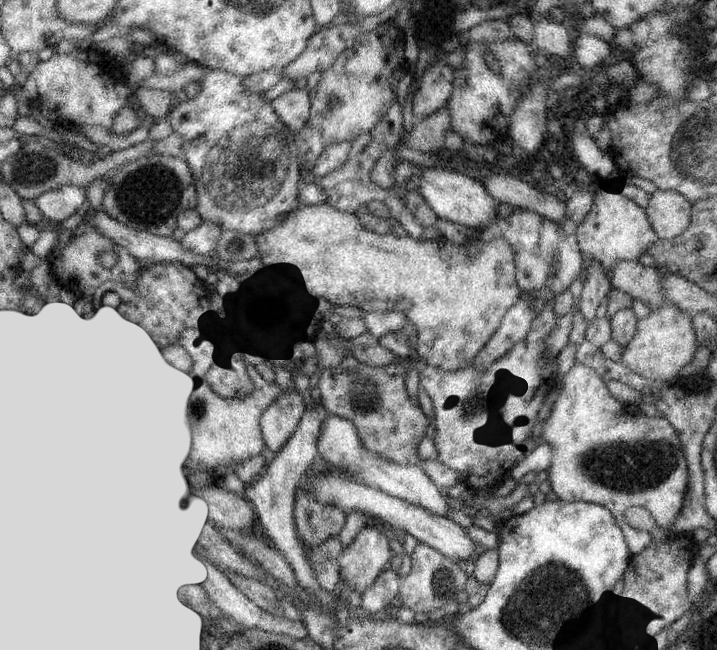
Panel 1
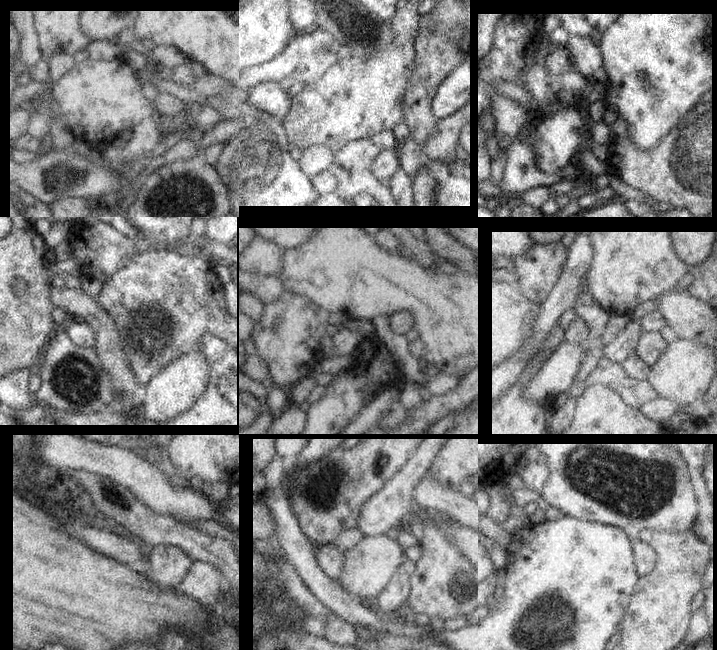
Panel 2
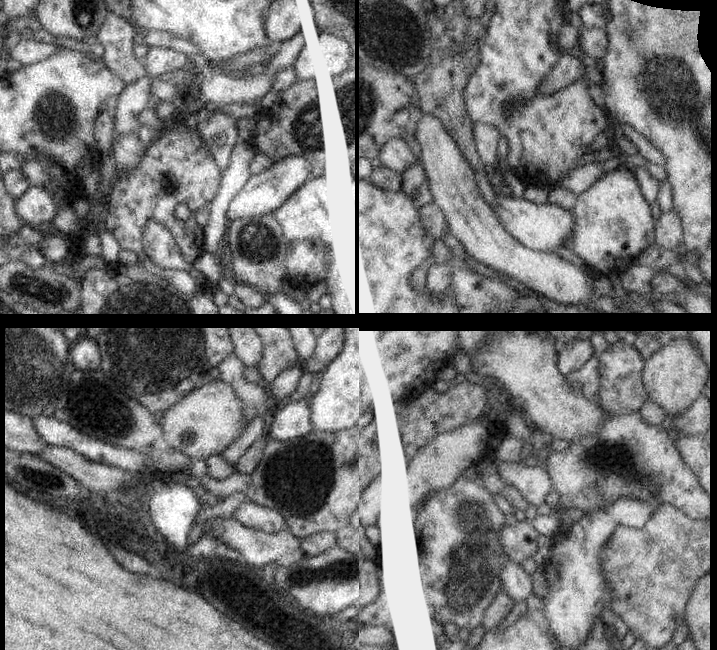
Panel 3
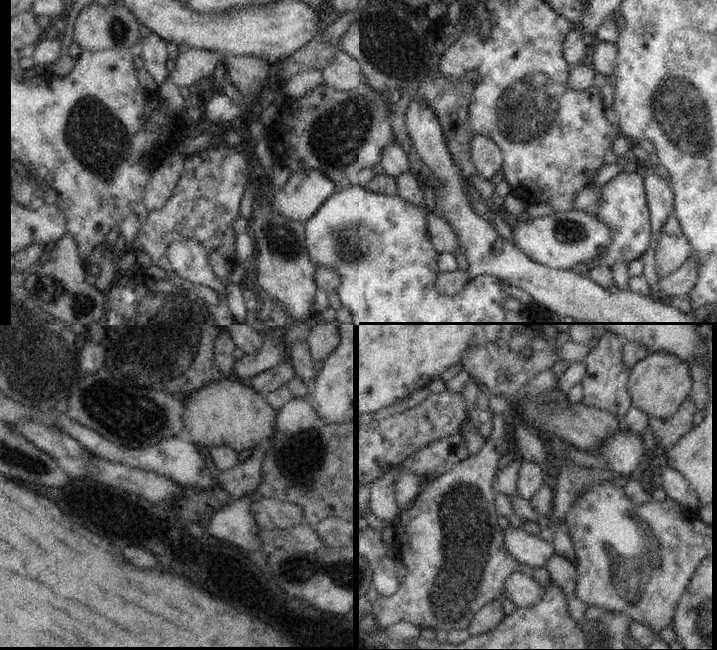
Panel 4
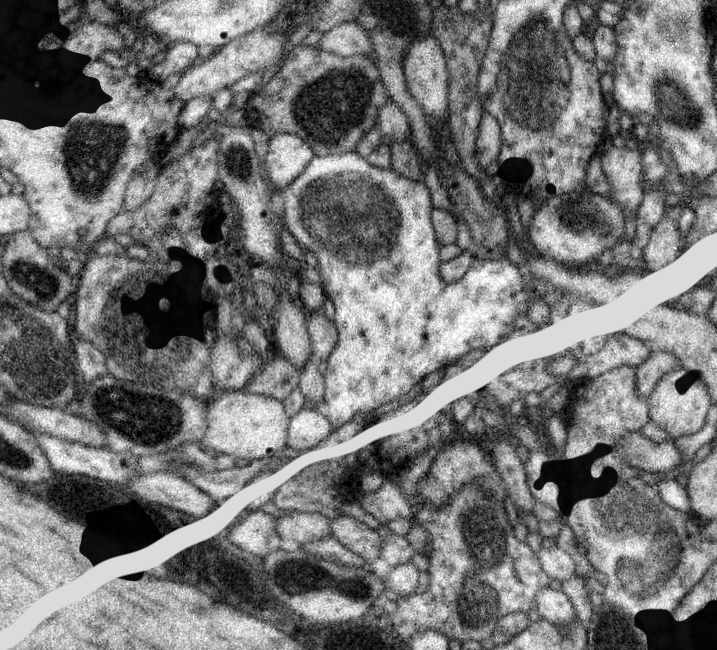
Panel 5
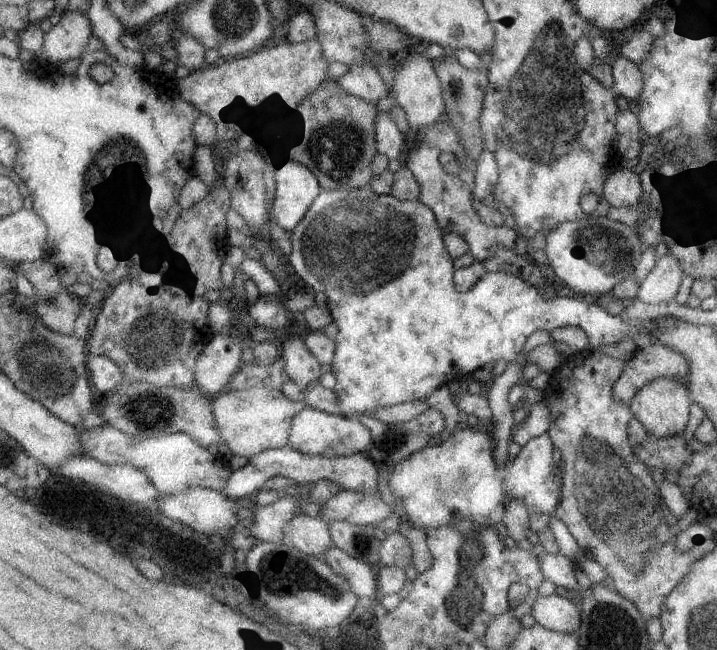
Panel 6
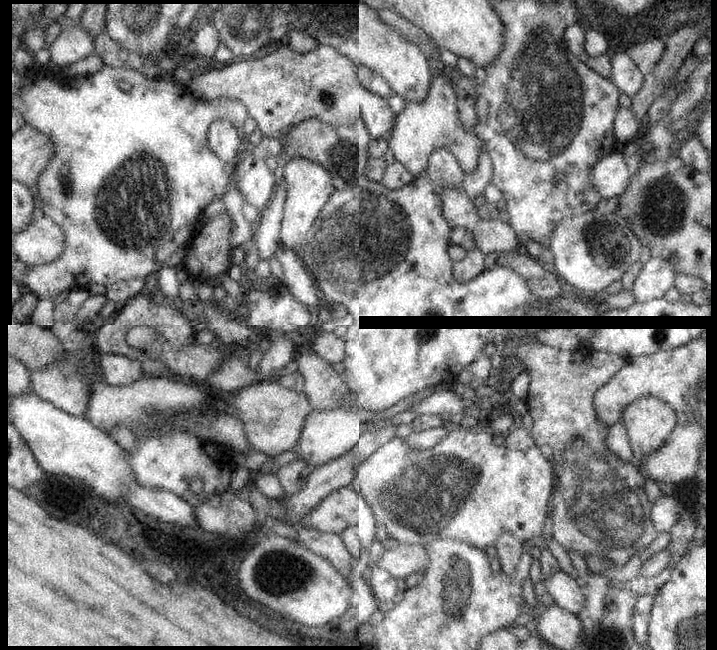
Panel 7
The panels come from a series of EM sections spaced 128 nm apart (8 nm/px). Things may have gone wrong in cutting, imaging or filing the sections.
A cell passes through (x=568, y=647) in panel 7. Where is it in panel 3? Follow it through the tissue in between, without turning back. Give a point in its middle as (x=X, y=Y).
(x=515, y=583)

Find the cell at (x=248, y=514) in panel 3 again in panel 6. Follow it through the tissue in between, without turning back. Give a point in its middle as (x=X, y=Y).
(x=309, y=533)

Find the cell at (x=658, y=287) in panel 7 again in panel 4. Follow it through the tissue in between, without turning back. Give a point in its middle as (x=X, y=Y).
(x=672, y=250)

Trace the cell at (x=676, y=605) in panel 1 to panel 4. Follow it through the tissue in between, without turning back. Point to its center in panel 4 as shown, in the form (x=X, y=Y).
(x=635, y=561)

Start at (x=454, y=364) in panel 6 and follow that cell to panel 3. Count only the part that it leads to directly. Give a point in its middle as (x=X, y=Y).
(x=394, y=353)

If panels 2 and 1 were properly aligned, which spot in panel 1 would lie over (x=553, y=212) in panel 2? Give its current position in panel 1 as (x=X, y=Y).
(x=555, y=192)

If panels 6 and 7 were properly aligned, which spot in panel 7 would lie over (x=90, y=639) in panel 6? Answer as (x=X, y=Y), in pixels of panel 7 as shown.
(x=97, y=634)

